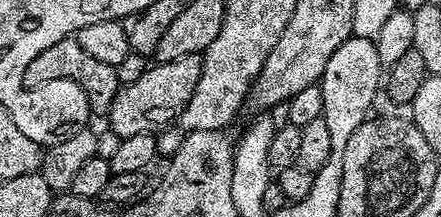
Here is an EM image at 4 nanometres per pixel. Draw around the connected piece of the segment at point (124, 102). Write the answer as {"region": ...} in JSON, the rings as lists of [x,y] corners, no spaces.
{"region":[[[201,56],[175,58],[175,62],[154,63],[149,66],[141,78],[117,91],[107,117],[109,129],[120,138],[144,132],[157,134],[168,129],[172,125],[169,123],[172,120],[174,123],[187,102],[191,102],[191,94],[195,94],[195,86],[199,86],[200,73]]]}

